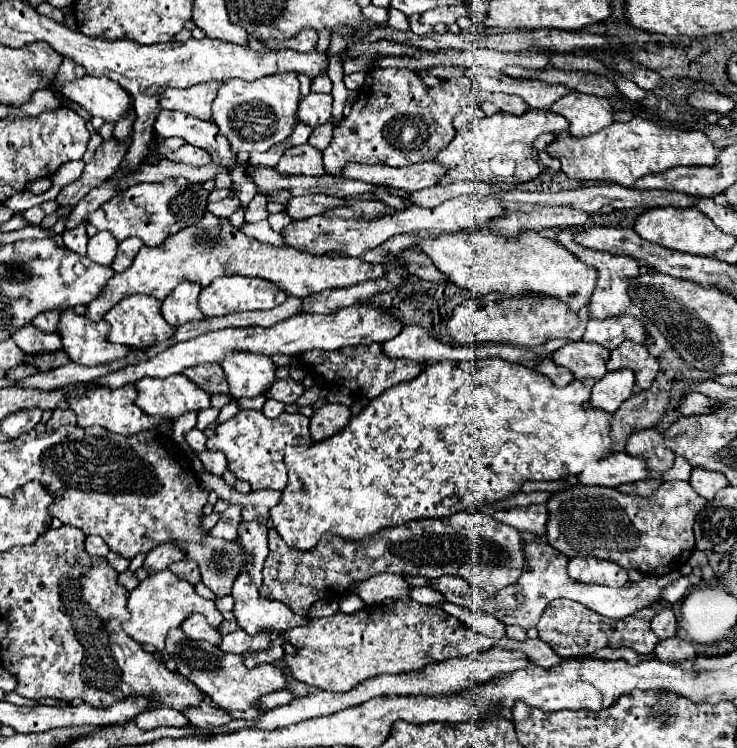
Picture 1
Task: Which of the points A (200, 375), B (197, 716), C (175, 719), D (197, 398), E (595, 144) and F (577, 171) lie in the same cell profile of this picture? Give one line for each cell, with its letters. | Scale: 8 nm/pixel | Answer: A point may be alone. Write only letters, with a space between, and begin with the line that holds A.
A
B
C
D
E F

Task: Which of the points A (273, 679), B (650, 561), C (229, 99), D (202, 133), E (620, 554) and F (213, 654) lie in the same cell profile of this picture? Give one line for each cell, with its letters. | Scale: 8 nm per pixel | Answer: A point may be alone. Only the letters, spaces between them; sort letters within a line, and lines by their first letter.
A F
B E
C
D

